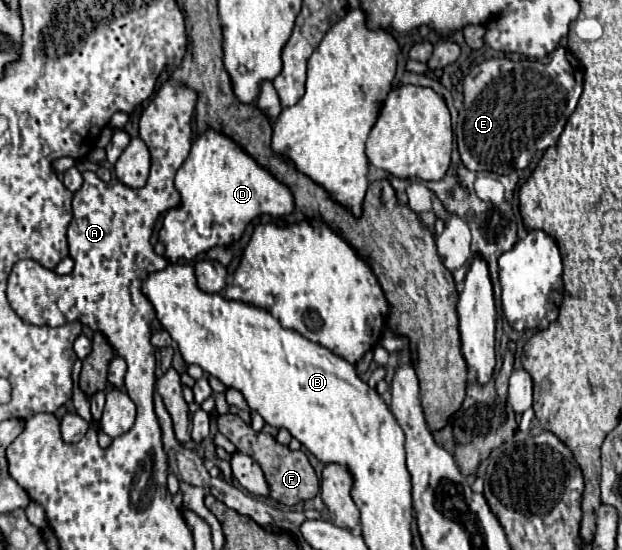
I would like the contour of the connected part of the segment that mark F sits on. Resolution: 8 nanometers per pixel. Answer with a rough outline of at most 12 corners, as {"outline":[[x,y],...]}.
{"outline":[[241,417],[217,427],[261,465],[271,499],[313,499],[319,479],[303,451],[291,451]]}

